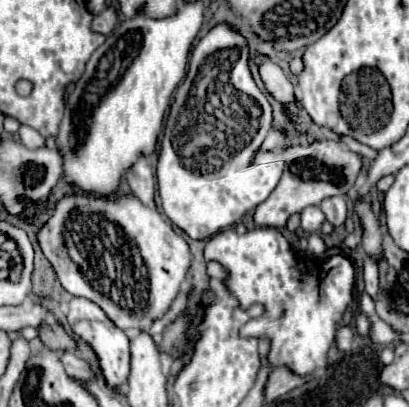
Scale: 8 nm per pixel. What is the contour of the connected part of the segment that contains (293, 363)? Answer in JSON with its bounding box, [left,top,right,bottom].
[205,228,355,376]

